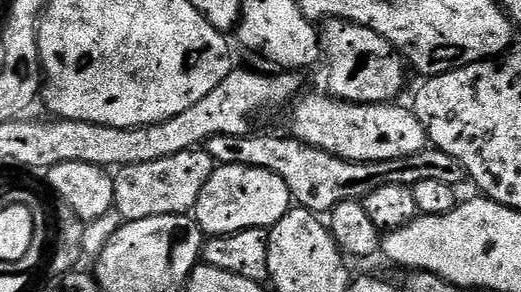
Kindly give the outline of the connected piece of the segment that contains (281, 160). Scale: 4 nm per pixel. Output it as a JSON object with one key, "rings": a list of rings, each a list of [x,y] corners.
{"rings":[[[217,134],[207,140],[205,151],[219,166],[249,166],[277,174],[277,178],[281,178],[285,186],[289,186],[292,201],[298,207],[308,208],[316,214],[330,213],[331,209],[346,200],[362,201],[364,196],[381,186],[410,186],[426,181],[449,182],[459,186],[462,185],[462,180],[465,180],[461,162],[457,162],[457,158],[449,158],[449,154],[444,152],[428,150],[413,154],[409,158],[393,158],[385,162],[357,162],[342,160],[340,156],[329,154],[312,144],[304,144],[287,134],[255,135]]]}

